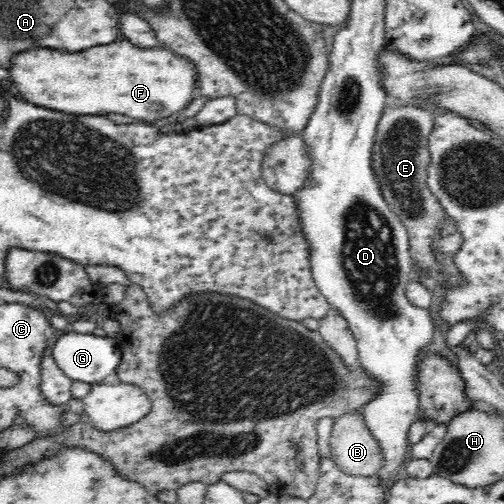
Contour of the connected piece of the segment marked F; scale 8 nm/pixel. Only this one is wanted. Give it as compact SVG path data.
M120 37L116 42L70 53L66 51L37 48L22 51L12 57L9 68L11 82L18 89L22 101L48 110L71 115L97 115L108 112L124 114L140 122L157 123L171 114L182 111L200 96L197 85L197 70L191 58L176 54L163 44L154 48L140 48L128 39Z

